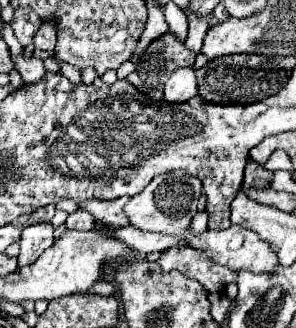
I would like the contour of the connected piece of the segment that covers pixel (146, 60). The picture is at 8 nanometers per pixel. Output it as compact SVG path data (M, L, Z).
M165 33L147 47L127 81L149 99L163 101L163 87L171 73L179 67L193 67L193 63L195 53L179 43L173 33Z

